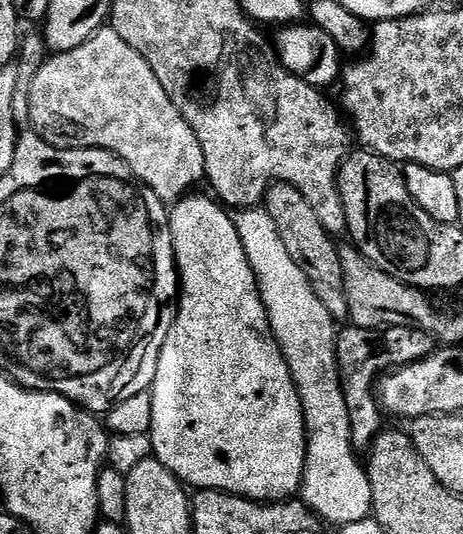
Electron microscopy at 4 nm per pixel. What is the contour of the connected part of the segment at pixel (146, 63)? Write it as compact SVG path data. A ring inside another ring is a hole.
M103 27L75 49L47 56L36 77L28 84L28 90L34 104L34 117L43 125L43 130L63 129L83 137L86 140L83 142L91 146L117 153L143 182L155 185L166 197L178 199L193 190L190 188L198 180L201 182L205 178L206 156L197 129L189 120L178 121L174 101L161 80L159 70L139 49L127 43L117 29Z

